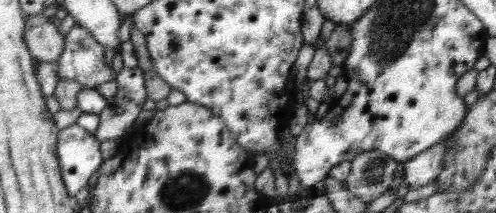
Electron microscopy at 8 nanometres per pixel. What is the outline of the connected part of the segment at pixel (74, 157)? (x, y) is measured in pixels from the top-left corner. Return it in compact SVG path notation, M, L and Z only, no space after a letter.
M76 123L61 132L59 157L65 182L72 195L78 194L86 186L92 172L104 164L98 138L94 138L89 130Z

